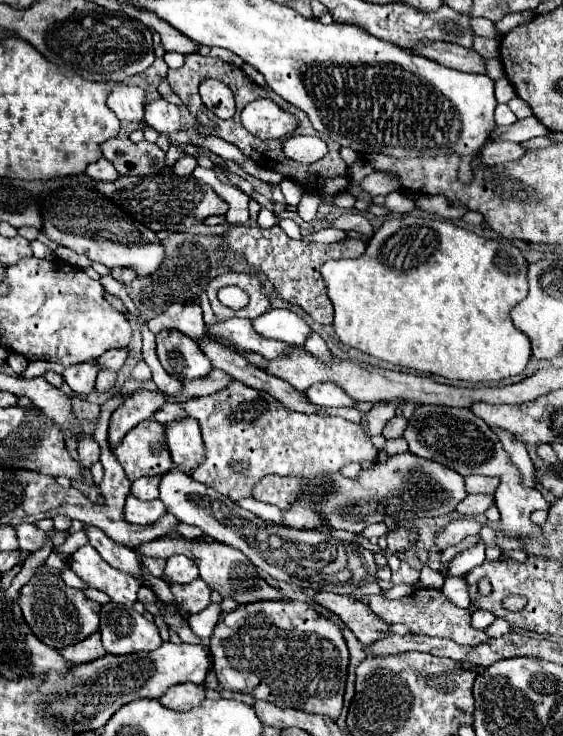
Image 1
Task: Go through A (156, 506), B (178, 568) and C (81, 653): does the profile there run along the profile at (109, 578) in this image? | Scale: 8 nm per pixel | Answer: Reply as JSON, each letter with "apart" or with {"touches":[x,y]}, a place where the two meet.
{"A":"apart","B":"apart","C":"apart"}

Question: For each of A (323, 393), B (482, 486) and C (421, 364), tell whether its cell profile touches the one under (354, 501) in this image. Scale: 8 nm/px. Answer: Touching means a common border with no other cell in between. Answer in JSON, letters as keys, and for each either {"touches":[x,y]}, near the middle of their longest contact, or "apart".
{"A":"apart","B":{"touches":[464,486]},"C":"apart"}

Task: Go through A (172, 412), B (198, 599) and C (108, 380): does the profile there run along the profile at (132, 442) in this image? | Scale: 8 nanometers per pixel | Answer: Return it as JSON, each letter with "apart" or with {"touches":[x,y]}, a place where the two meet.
{"A":{"touches":[158,421]},"B":"apart","C":"apart"}

